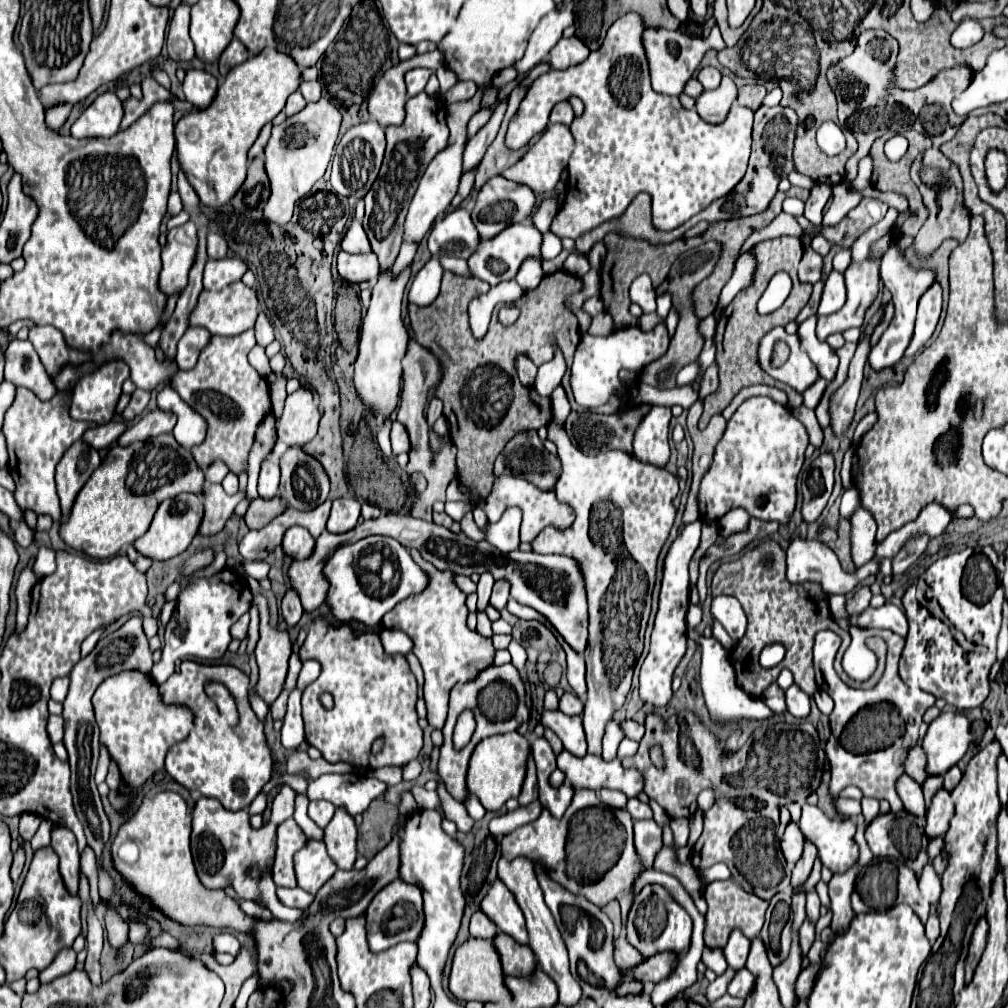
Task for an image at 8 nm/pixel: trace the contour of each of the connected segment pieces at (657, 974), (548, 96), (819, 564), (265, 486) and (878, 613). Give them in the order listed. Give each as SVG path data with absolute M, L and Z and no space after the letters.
M660 952L660 956L652 956L644 962L640 962L636 968L628 968L628 970L620 970L622 976L630 976L632 980L638 980L642 984L646 982L660 982L664 980L664 976L668 976L668 972L672 970L672 952Z
M626 14L618 18L610 26L604 44L598 50L590 52L584 62L566 70L550 70L538 76L520 102L518 112L510 120L506 146L518 150L548 126L552 104L568 100L570 96L578 96L586 106L584 114L574 122L578 138L578 160L570 160L566 198L550 224L550 230L558 238L576 240L584 232L590 232L608 220L620 218L630 200L640 192L648 192L652 196L652 226L656 230L674 230L690 216L704 210L712 200L726 196L746 172L752 144L752 110L734 104L726 120L712 126L700 120L694 110L686 110L678 98L654 92L650 86L644 48L640 44L642 32L644 26L640 24L640 16Z
M812 542L812 552L788 552L786 578L796 582L818 582L826 594L848 594L860 580L878 572L878 562L871 560L856 572L844 572L836 554L822 542Z
M277 441L271 454L262 462L258 478L258 494L262 498L277 496L280 483L279 460L287 449L286 444Z
M886 602L880 608L866 608L862 614L858 616L850 616L850 620L840 619L835 620L841 628L849 629L849 624L852 626L860 626L860 628L886 628L892 630L898 636L906 636L908 632L908 620L904 616L904 610Z

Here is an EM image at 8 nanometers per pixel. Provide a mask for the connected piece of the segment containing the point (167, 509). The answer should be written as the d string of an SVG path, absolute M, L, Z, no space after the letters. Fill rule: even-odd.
M178 494L176 498L164 500L160 504L160 508L156 510L148 532L134 542L134 548L152 560L174 558L190 546L192 538L198 534L202 516L204 516L204 506L202 506L200 496L196 496L196 494Z

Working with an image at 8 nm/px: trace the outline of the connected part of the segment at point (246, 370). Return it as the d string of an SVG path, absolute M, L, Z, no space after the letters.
M246 330L240 336L212 336L200 352L196 366L186 372L180 370L170 378L170 386L180 394L180 398L208 420L204 444L192 448L192 454L202 468L220 458L230 466L230 472L240 474L246 470L256 428L266 414L272 412L268 382L248 364L248 352L254 344L254 330Z

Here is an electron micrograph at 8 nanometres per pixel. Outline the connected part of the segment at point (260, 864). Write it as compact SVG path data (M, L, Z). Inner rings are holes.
M282 786L282 790L276 794L276 800L272 802L270 824L264 824L258 830L250 826L248 810L230 812L214 798L200 797L196 800L192 811L191 849L200 882L206 888L230 886L236 890L238 898L264 904L264 908L268 908L276 918L298 920L300 910L286 908L278 900L276 885L272 879L276 852L276 828L278 828L278 822L292 816L294 798L296 798L296 792L290 786Z

